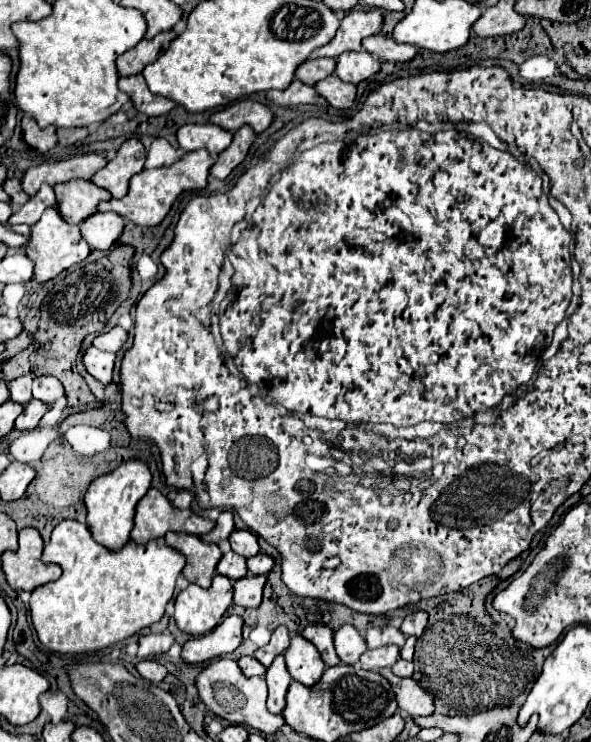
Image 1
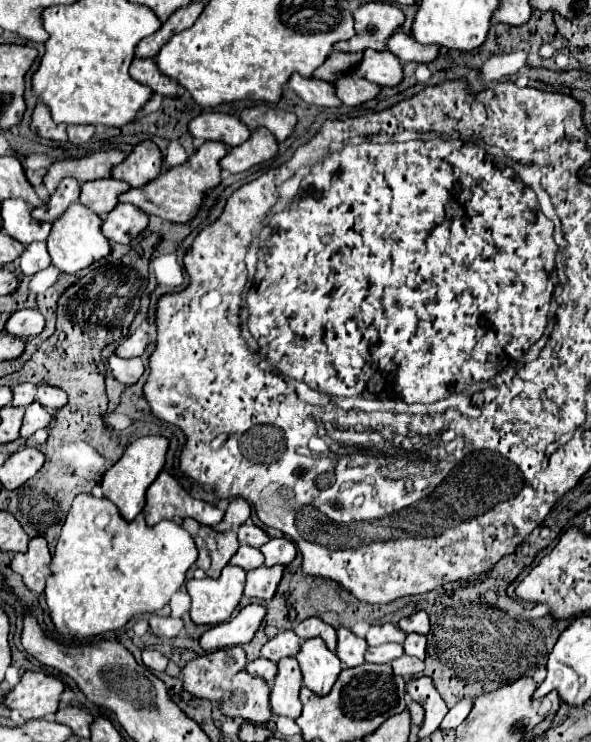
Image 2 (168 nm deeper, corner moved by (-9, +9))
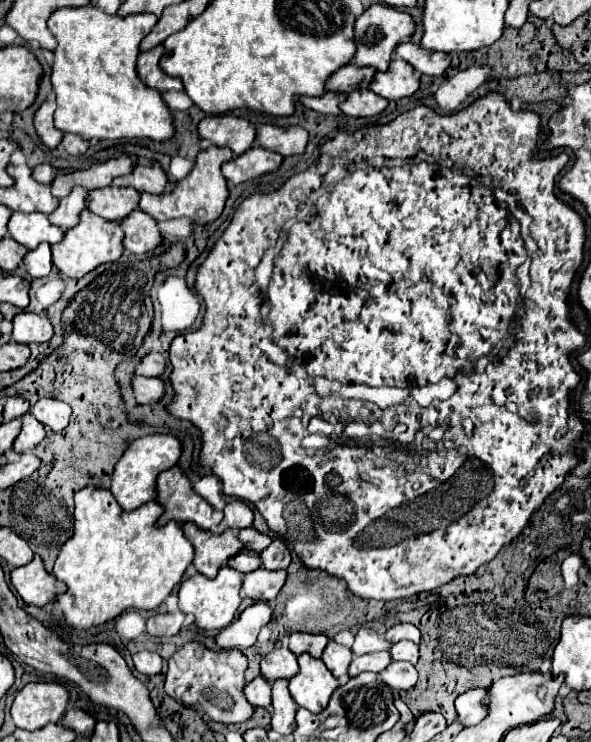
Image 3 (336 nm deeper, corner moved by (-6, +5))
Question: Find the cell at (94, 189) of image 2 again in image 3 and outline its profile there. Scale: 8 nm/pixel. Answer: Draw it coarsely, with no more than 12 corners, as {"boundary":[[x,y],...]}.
{"boundary":[[133,188],[89,192],[89,210],[125,220],[139,204]]}

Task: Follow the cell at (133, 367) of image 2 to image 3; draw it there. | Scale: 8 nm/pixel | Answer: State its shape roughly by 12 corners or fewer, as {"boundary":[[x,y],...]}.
{"boundary":[[135,376],[139,404],[159,402],[165,384],[159,378]]}

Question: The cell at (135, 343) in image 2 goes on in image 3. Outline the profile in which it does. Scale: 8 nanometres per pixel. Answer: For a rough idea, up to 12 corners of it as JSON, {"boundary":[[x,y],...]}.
{"boundary":[[159,352],[147,354],[137,364],[139,376],[161,378],[165,358]]}

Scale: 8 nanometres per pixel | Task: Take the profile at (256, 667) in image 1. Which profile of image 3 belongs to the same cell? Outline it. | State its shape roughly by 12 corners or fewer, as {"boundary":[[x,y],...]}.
{"boundary":[[257,676],[245,686],[251,706],[271,708],[271,686]]}

